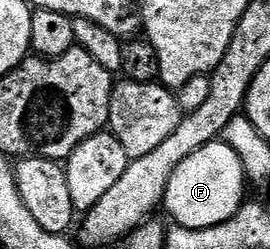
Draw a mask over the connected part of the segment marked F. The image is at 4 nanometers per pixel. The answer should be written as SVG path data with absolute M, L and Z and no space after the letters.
M223 140L211 141L205 147L193 151L173 171L163 196L162 208L172 217L180 229L204 229L217 223L225 223L245 203L243 197L245 176L241 159Z

